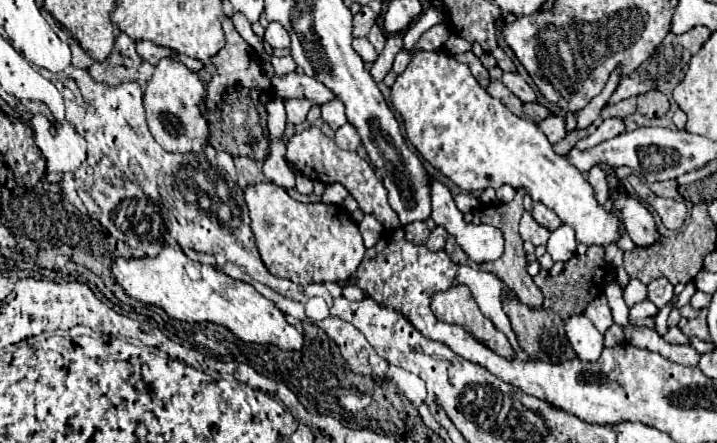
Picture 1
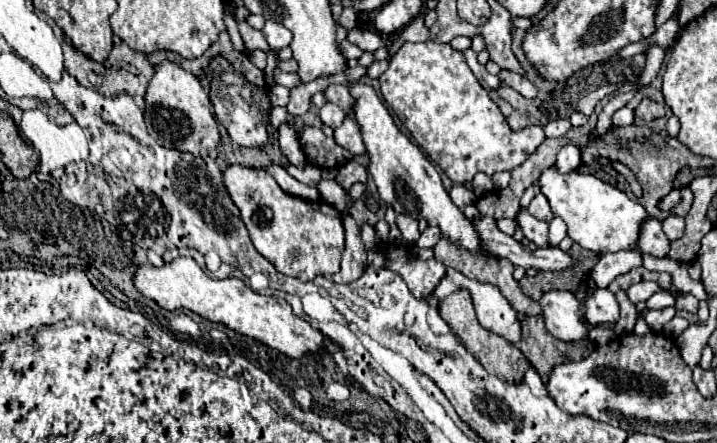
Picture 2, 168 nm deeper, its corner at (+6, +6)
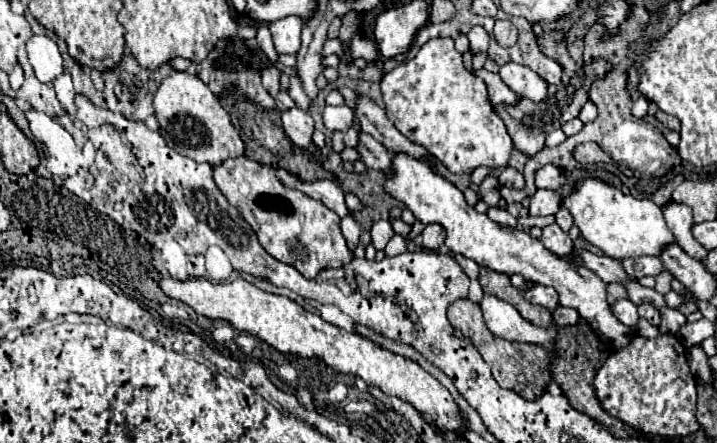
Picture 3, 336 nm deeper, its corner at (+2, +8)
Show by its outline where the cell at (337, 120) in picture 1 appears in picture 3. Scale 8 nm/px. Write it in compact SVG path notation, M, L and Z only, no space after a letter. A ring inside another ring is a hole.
M342 104L342 106L326 106L324 108L324 126L328 130L348 130L354 124L354 116L352 110Z

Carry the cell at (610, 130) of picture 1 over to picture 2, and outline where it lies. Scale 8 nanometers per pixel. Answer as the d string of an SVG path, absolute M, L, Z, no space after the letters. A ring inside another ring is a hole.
M628 106L620 108L618 112L614 112L612 122L614 122L616 126L628 126L628 124L632 124L632 122L634 122L634 110L628 108Z

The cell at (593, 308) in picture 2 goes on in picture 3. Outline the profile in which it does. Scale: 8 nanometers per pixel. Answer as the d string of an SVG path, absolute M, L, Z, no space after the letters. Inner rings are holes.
M616 300L612 306L610 306L612 314L626 326L636 326L638 322L638 310L636 310L636 304L632 304L630 300Z

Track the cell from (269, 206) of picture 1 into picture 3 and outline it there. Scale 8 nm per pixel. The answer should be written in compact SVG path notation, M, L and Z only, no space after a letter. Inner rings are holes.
M244 156L228 158L220 166L214 166L214 182L254 228L262 248L276 260L294 266L304 278L316 278L324 268L342 268L354 258L340 232L340 218L322 202L284 186L274 168Z

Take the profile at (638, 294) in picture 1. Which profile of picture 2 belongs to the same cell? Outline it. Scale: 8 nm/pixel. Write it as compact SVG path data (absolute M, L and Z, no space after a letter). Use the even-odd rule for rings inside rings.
M638 282L628 290L628 298L636 304L636 302L642 302L642 300L648 300L654 292L658 292L658 284L654 284L654 282Z

